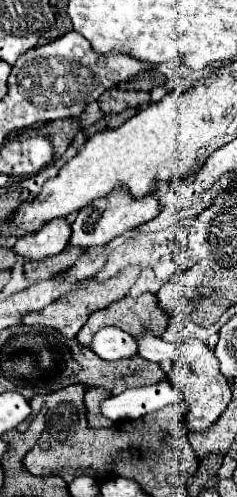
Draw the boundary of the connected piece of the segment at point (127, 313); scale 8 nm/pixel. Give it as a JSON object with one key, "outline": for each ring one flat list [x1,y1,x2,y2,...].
{"outline":[[145,292,139,298,123,296,121,300,115,300,105,310,93,312,85,322,85,326,79,330,77,340,83,346,89,346,91,336,103,326,119,326,131,336,135,336,139,328,151,328,155,336,161,336,163,330,167,328,167,322,169,322,169,316,159,306,159,300,155,294]]}

